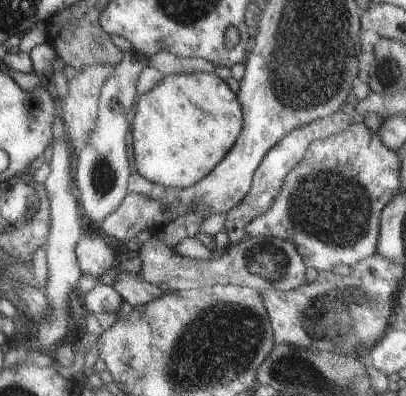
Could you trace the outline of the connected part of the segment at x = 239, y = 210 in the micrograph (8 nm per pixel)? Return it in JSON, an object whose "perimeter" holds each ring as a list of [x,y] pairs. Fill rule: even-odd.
{"perimeter":[[[338,109],[330,114],[325,114],[320,118],[311,120],[309,123],[304,123],[299,127],[293,128],[286,135],[281,136],[276,144],[273,144],[258,166],[254,169],[251,185],[246,193],[246,196],[228,212],[225,212],[223,220],[223,228],[227,234],[229,244],[240,242],[246,237],[244,227],[257,216],[265,213],[273,203],[273,200],[279,193],[285,176],[294,168],[295,164],[303,157],[306,147],[313,141],[332,136],[334,133],[339,133],[350,126],[352,117],[342,110]]]}

